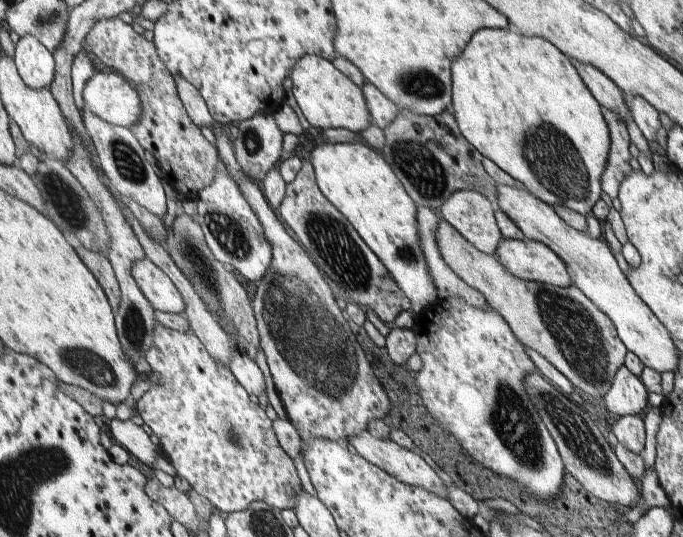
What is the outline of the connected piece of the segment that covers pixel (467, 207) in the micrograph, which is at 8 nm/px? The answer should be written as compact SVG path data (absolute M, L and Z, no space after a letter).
M462 190L454 192L447 203L442 204L442 218L454 229L457 229L476 249L493 255L502 238L501 228L497 224L496 209L488 197L474 190Z

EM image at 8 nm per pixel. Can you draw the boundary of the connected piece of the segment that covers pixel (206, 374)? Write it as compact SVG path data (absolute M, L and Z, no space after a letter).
M158 322L158 327L154 328L153 348L150 348L150 351L146 352L145 361L145 369L156 372L156 374L160 376L160 384L152 387L148 392L145 392L140 400L137 401L138 414L142 417L144 423L148 425L158 437L158 445L162 446L164 456L166 456L166 459L174 466L177 476L185 478L190 486L192 486L192 489L201 496L204 496L218 511L226 513L242 511L249 508L251 503L258 501L266 502L266 504L277 510L294 509L294 506L297 504L296 498L298 497L298 492L302 492L303 486L294 462L290 459L290 456L282 450L278 443L272 426L272 420L268 418L266 412L259 404L250 400L248 390L246 390L245 386L233 376L228 366L222 364L220 360L214 360L212 354L209 353L209 350L205 348L205 345L202 344L200 338L196 336L196 334L177 332L172 328L166 328L164 324Z

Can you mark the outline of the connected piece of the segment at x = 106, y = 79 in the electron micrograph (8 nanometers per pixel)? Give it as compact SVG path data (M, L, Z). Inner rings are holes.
M96 72L84 82L82 98L94 116L110 124L130 129L141 120L141 97L120 73Z

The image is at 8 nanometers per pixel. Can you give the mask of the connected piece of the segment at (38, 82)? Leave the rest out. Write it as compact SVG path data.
M32 34L20 36L15 45L13 60L17 72L30 88L51 89L57 73L57 66L54 66L55 59L52 58L50 50Z

